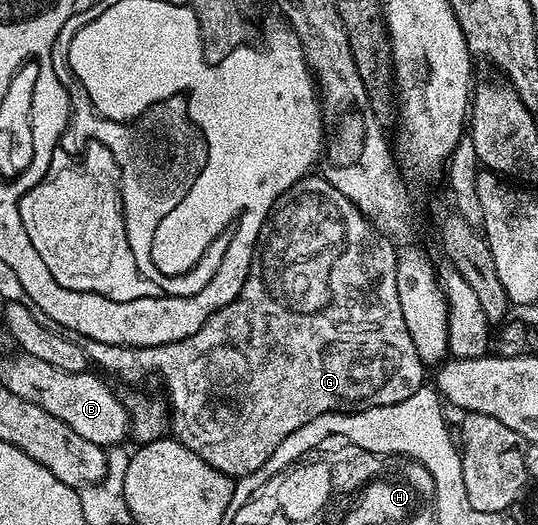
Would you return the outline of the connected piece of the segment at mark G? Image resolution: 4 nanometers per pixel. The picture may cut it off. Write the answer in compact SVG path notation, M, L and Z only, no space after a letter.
M308 175L294 191L288 192L271 210L269 228L265 240L257 253L257 260L252 264L237 299L225 307L221 307L193 335L168 345L150 345L136 347L133 345L106 345L100 341L90 342L86 346L88 358L99 365L104 365L111 372L127 381L141 381L156 373L167 380L166 400L169 402L169 421L173 426L174 436L182 445L189 447L201 459L225 474L226 477L238 479L255 473L266 463L269 455L277 451L277 447L293 431L297 431L305 423L317 419L322 413L343 411L348 407L378 407L380 405L396 405L417 390L424 388L423 372L425 366L419 358L414 346L409 327L402 314L398 295L397 249L394 249L392 238L384 235L372 222L345 197L337 187L333 187L321 175Z

